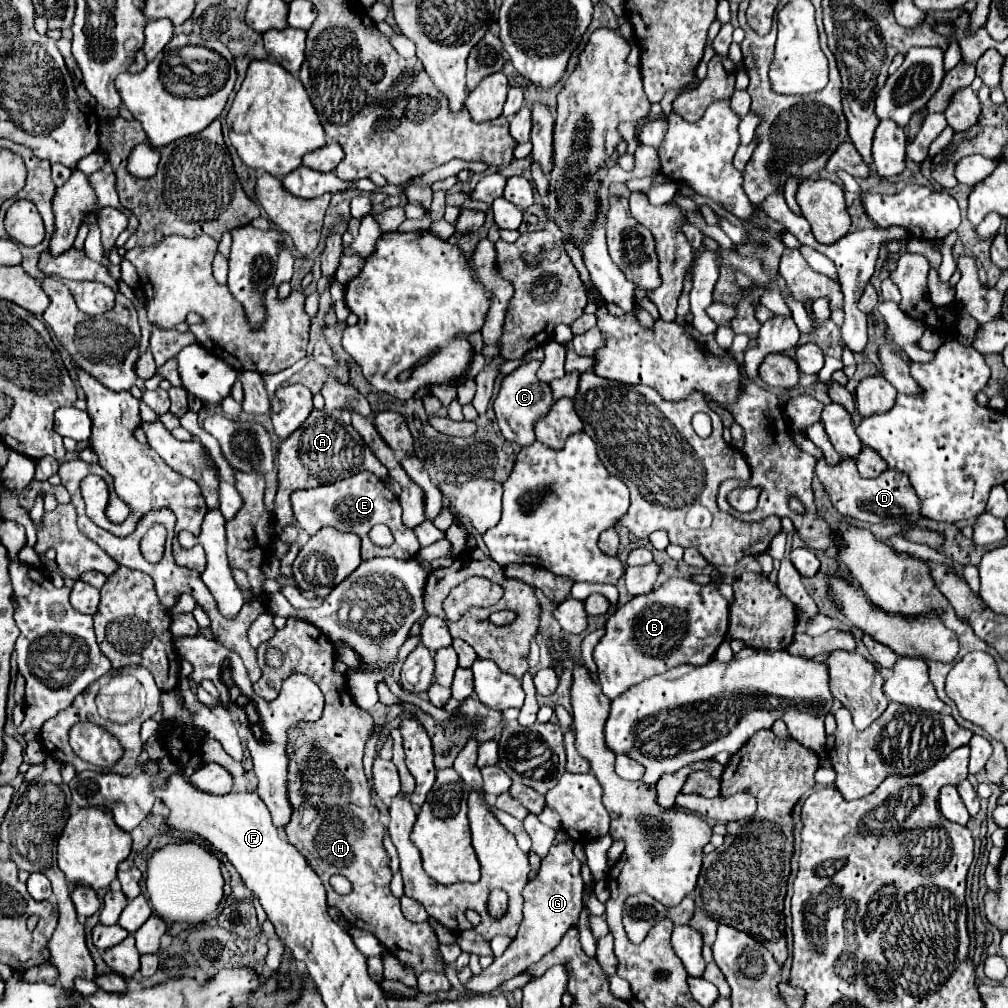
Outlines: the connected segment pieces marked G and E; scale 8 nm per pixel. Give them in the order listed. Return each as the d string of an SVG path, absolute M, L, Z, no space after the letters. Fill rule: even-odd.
M566 840L558 846L552 846L548 856L542 860L542 868L532 882L526 884L522 898L524 898L524 920L516 934L516 940L508 946L508 950L494 958L490 968L482 970L478 976L472 976L464 988L472 994L490 994L496 992L502 982L526 972L528 966L536 964L544 954L558 946L562 936L578 922L582 910L582 890L584 882L580 876L580 862L574 856L574 842Z
M358 472L352 478L344 478L334 484L326 484L314 490L298 490L292 494L292 508L298 526L302 526L310 536L316 534L322 526L332 526L340 532L356 532L362 538L362 560L370 560L376 556L392 556L398 560L410 560L420 550L418 538L414 530L402 524L402 508L398 498L386 488L384 480L380 480L372 472ZM376 524L386 524L394 534L394 548L378 548L370 542L368 532Z

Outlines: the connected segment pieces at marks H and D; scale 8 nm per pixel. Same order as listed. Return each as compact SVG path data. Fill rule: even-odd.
M288 618L286 626L276 632L268 646L282 652L282 666L267 666L266 658L262 655L266 654L268 648L257 648L257 662L262 670L262 678L254 684L254 692L260 698L274 700L284 679L295 671L310 676L320 686L326 698L322 718L312 726L304 724L292 730L288 736L288 796L294 806L292 820L288 828L284 828L288 840L318 872L326 886L328 904L338 908L352 928L364 928L372 932L404 966L416 970L416 974L424 970L444 972L434 930L428 924L408 922L400 912L398 898L394 898L390 890L392 870L390 856L382 846L384 826L378 818L378 808L370 802L370 788L362 768L366 740L372 736L374 730L374 718L352 702L346 678L332 670L334 644L316 626L298 618ZM352 816L362 818L362 832L352 830ZM332 874L342 874L352 882L352 892L348 896L340 896L332 890L332 886L328 884Z
M824 458L816 464L816 476L820 478L832 506L842 514L870 524L908 524L920 518L920 500L908 482L904 472L886 470L876 478L862 478L856 470L856 458L842 458L836 466L828 466Z

